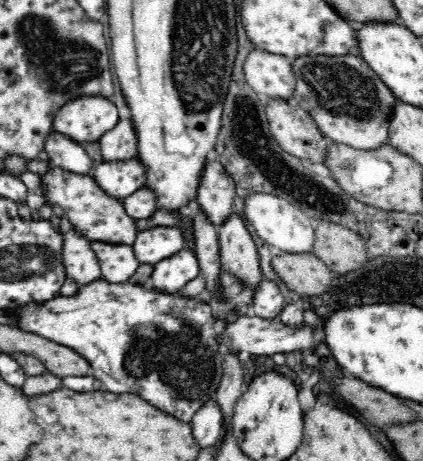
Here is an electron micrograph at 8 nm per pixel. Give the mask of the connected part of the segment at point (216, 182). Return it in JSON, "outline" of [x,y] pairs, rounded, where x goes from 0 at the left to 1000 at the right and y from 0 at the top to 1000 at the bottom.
{"outline":[[[515,345],[489,349],[463,414],[473,456],[494,471],[494,484],[518,492],[551,464],[556,397]]]}

